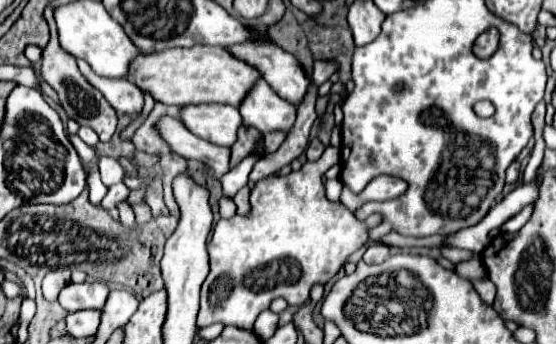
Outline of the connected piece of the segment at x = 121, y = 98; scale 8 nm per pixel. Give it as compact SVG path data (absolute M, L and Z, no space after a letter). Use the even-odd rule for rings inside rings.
M77 61L81 73L87 77L87 81L91 85L95 85L103 97L111 103L111 107L117 113L135 113L139 115L143 111L143 91L137 89L137 85L133 85L133 81L129 79L107 79L107 77L99 77L91 71L91 67L85 61Z

